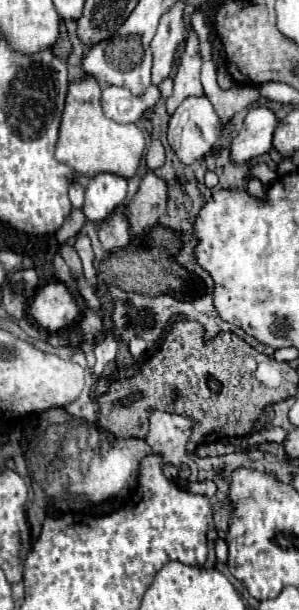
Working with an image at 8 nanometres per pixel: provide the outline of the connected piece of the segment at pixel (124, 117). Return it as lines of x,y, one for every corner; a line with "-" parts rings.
151,84
143,96
131,96
127,88
109,86
103,90
101,100
107,118
121,124
129,124
129,122
137,122
147,110
151,110
159,102
159,98
161,98
159,88

